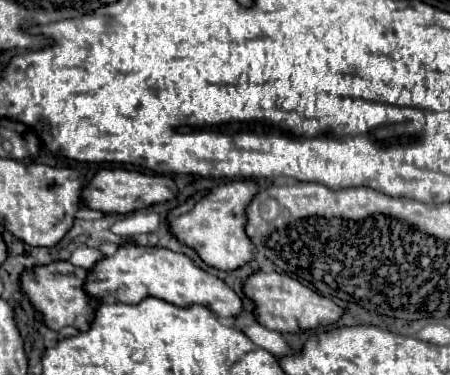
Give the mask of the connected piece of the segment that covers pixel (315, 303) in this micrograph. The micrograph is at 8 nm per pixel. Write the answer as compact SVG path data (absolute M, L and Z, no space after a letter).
M255 270L247 276L243 284L245 296L255 304L255 318L257 322L267 328L267 330L277 330L277 332L299 332L299 330L309 330L309 328L319 328L319 326L329 326L341 316L341 308L331 302L329 298L319 296L311 288L303 286L299 280L289 278L287 274L279 272L263 272Z

